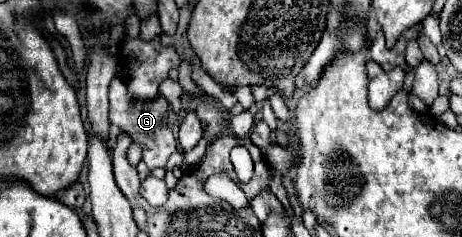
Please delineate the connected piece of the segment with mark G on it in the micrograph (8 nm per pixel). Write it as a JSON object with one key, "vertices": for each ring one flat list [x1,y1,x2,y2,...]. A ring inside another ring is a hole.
{"vertices":[[114,77,110,83,110,121,124,129,134,143,142,145,142,161,148,165,148,169,164,167,168,157,176,151,174,133,168,127,168,101,164,95,158,95,154,101,136,101,130,97,126,81]]}

